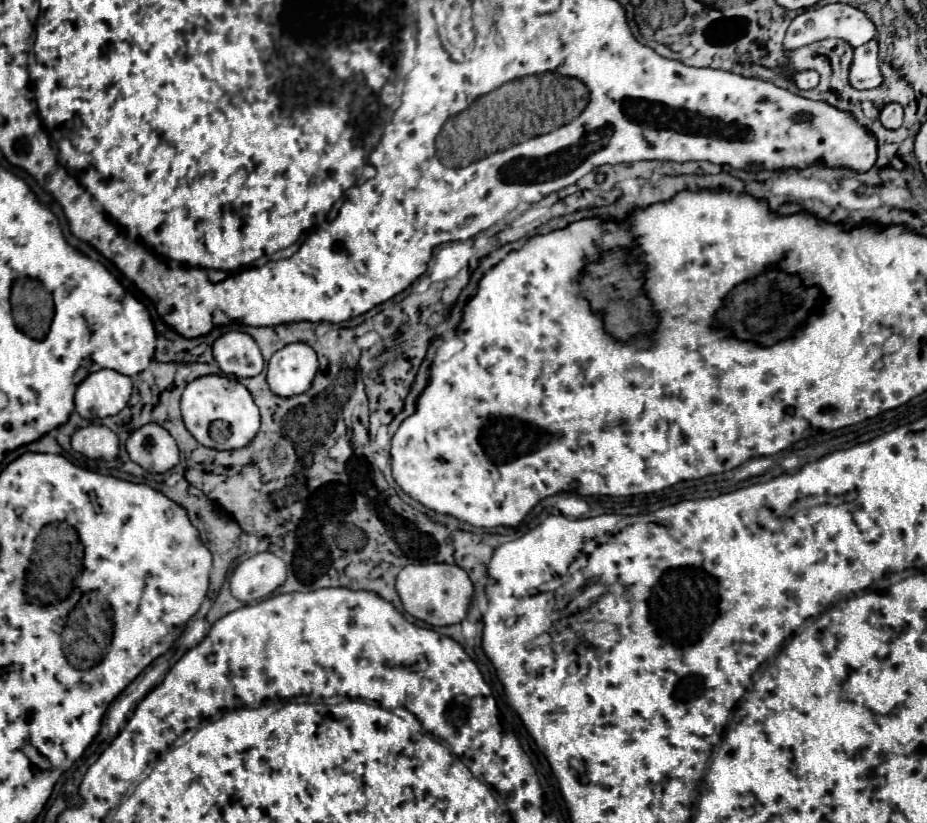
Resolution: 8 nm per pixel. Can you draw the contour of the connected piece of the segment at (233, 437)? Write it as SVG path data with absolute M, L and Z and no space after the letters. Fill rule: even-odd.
M201 376L187 384L181 398L181 416L191 436L213 450L237 450L259 432L259 408L249 390L231 376Z

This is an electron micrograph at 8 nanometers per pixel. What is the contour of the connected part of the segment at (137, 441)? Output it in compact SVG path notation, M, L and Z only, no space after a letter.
M153 422L135 430L125 448L131 460L151 474L163 474L179 464L179 448L173 436Z

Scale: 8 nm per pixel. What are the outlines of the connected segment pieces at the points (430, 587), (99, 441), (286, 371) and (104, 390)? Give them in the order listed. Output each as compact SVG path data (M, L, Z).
M413 564L405 566L395 582L397 594L407 614L429 626L449 626L465 620L469 610L469 600L473 594L473 584L467 572L451 564Z
M101 424L79 428L71 438L71 446L75 452L81 452L93 460L115 460L119 454L117 434Z
M303 342L287 344L277 350L267 364L267 384L281 398L297 396L309 390L315 372L319 370L317 354Z
M99 370L89 374L75 392L75 410L87 420L119 414L131 396L133 384L129 376L115 370Z

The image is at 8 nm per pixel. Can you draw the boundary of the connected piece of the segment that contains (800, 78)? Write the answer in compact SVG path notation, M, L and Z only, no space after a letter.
M805 70L799 72L799 74L795 74L795 76L793 76L793 82L795 82L801 90L811 90L811 88L815 88L815 86L819 84L819 74L813 70Z

